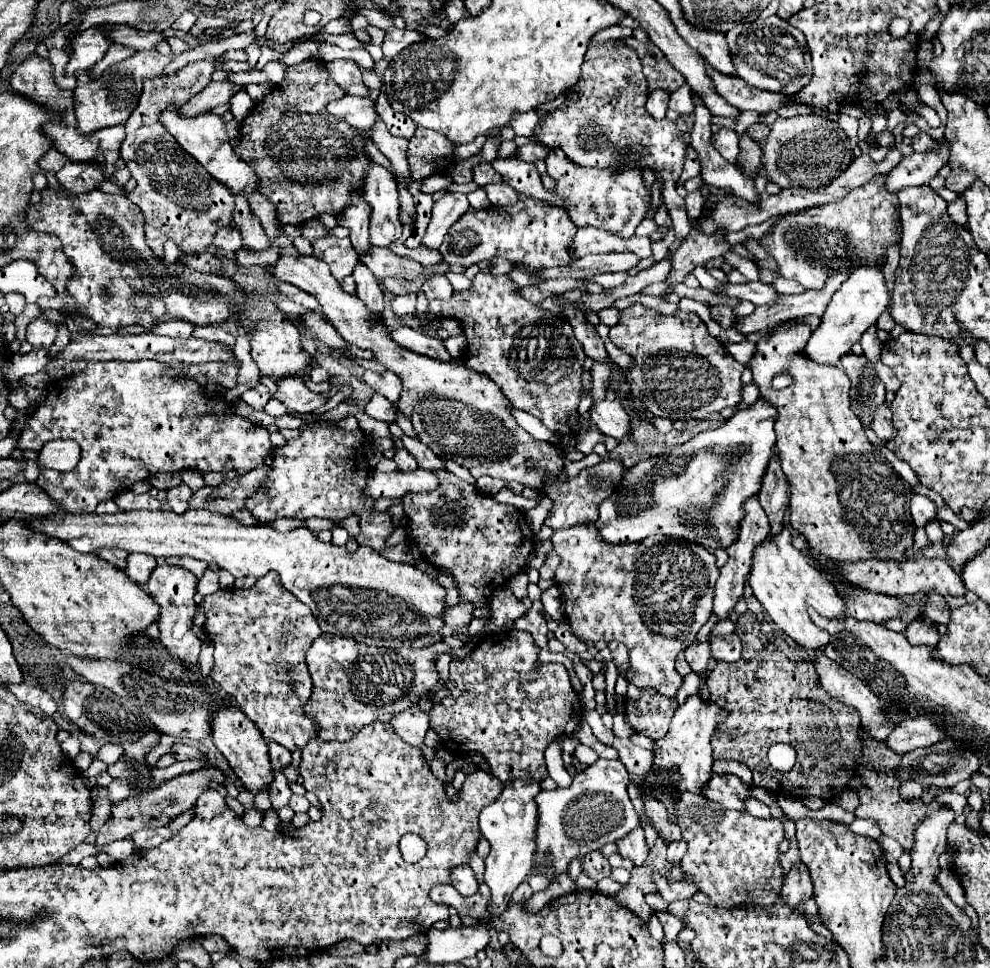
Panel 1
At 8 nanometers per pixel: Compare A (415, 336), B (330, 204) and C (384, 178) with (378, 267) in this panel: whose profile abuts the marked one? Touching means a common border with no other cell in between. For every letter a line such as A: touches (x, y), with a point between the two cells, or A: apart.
A: apart
B: apart
C: touches (380, 247)

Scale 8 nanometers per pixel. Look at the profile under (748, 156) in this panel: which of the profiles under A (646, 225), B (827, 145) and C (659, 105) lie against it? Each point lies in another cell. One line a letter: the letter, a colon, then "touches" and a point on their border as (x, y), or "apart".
A: apart
B: touches (761, 154)
C: apart

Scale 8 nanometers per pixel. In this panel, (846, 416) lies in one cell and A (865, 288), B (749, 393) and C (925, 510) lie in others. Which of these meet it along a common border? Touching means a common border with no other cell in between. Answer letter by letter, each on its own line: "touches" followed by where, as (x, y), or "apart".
A: touches (812, 359)
B: touches (757, 387)
C: touches (910, 512)

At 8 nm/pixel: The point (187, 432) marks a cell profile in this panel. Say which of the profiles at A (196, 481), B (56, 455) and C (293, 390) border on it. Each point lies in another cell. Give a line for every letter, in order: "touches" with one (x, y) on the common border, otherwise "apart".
A: touches (192, 469)
B: touches (76, 463)
C: apart

